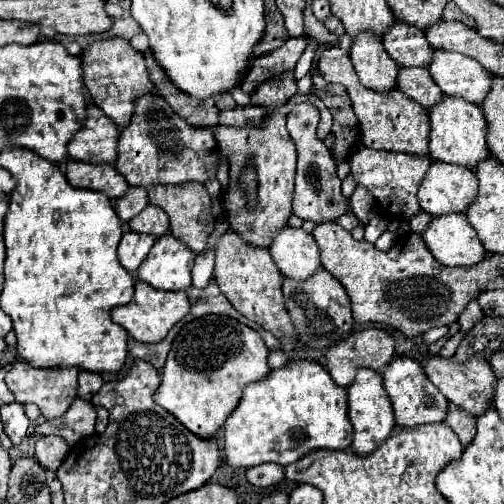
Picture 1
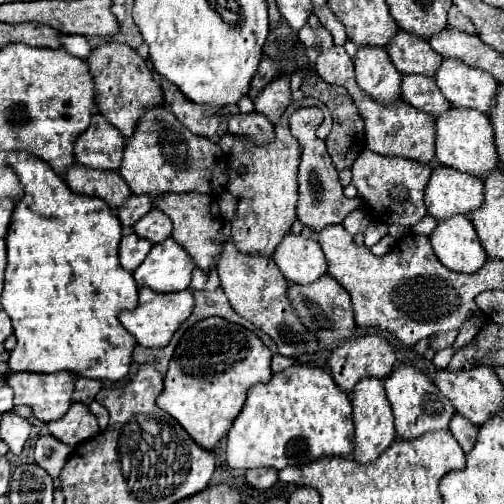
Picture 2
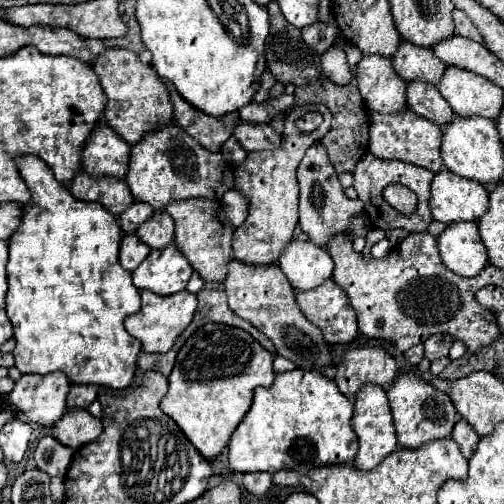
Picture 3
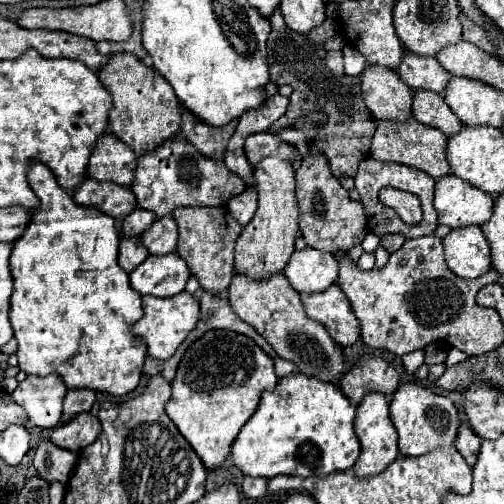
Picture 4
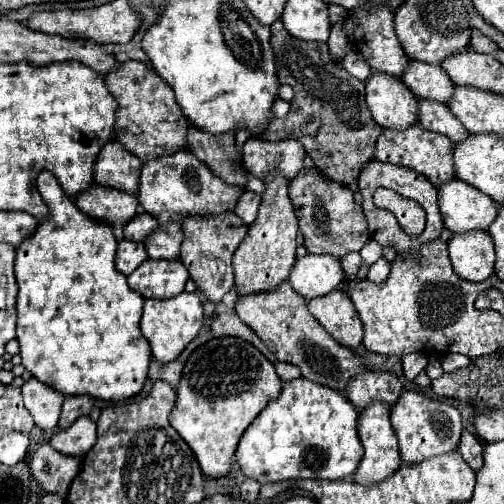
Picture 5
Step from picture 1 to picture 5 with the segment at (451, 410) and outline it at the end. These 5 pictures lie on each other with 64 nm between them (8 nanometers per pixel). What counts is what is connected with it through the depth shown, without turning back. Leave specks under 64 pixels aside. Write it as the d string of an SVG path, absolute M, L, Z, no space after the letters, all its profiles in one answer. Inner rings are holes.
M464 430L460 444L458 444L458 452L462 454L462 458L468 462L468 466L472 470L480 468L480 464L482 464L482 440L480 438L476 438L474 434Z

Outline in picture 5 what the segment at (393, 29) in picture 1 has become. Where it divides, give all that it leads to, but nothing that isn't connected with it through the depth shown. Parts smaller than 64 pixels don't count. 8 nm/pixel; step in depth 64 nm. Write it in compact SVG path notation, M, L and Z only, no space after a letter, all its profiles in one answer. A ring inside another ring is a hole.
M410 60L402 82L418 96L418 98L432 98L438 102L448 102L452 96L452 80L438 64L428 64L420 60Z

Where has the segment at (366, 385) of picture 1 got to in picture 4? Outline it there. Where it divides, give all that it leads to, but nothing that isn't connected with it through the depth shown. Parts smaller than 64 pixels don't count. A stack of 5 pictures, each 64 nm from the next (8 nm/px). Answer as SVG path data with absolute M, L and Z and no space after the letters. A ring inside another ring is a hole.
M368 392L360 406L356 408L356 418L354 418L354 430L360 440L362 452L354 464L354 474L356 476L372 476L378 474L380 470L386 468L396 456L398 456L398 434L394 430L394 424L390 420L390 410L388 410L388 398L382 396L380 392Z

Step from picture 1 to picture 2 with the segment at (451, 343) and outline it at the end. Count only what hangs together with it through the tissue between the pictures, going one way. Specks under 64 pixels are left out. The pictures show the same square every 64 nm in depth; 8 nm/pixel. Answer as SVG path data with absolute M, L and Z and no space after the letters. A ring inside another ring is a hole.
M448 346L448 348L444 348L444 350L438 350L436 352L436 356L434 356L434 366L440 370L440 368L446 368L448 366L448 362L450 362L450 358L452 358L452 354L454 354L454 346Z

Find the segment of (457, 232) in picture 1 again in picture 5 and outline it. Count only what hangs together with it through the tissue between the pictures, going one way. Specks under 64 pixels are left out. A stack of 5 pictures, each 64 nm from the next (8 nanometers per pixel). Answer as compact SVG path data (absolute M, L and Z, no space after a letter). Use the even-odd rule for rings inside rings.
M488 232L454 234L448 240L454 272L470 282L482 282L494 272L494 244Z

